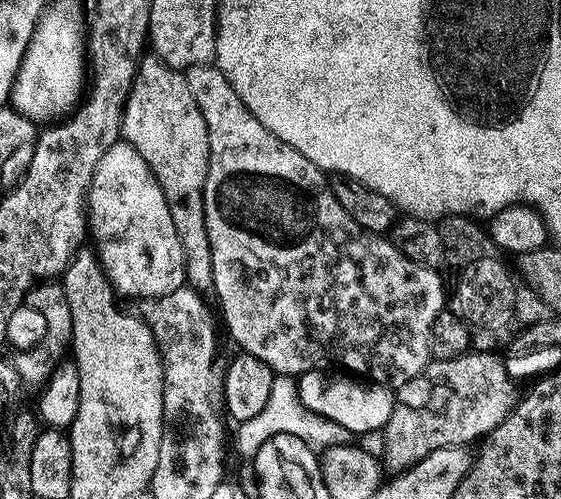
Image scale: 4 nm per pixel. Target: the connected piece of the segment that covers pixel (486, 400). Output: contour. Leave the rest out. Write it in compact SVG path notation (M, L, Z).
M487 350L478 353L462 353L448 360L431 360L423 372L407 378L394 395L392 411L387 423L380 431L384 449L383 466L392 473L401 473L412 468L430 451L440 450L444 446L468 445L472 440L483 438L497 428L508 417L517 403L517 384L505 373L505 362Z

